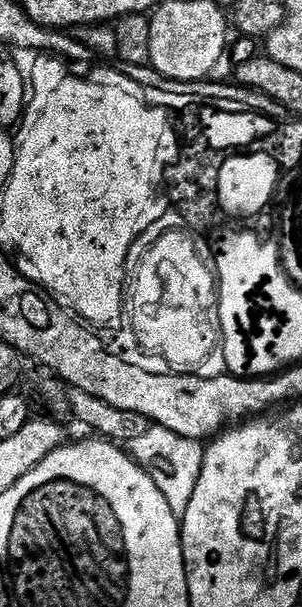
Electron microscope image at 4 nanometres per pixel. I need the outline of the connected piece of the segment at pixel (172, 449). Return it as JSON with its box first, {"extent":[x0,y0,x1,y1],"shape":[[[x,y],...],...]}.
{"extent":[129,424,205,516],"shape":[[[151,424],[146,432],[129,444],[131,457],[147,472],[153,484],[161,488],[161,496],[165,496],[176,516],[186,515],[189,500],[195,498],[195,491],[201,486],[205,446],[199,442],[202,441],[173,432],[170,426]]]}

